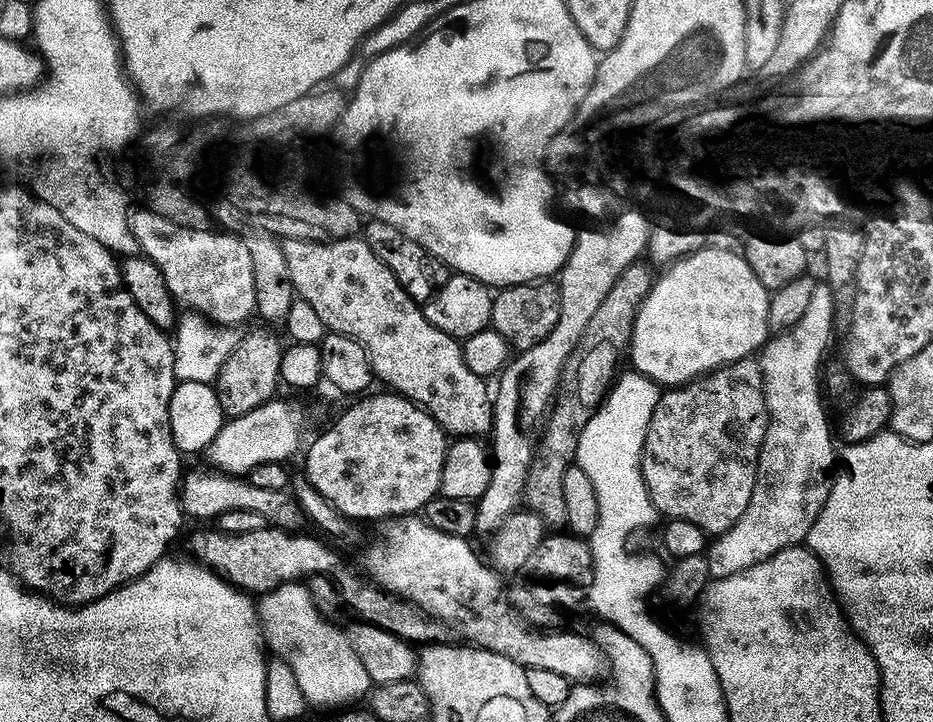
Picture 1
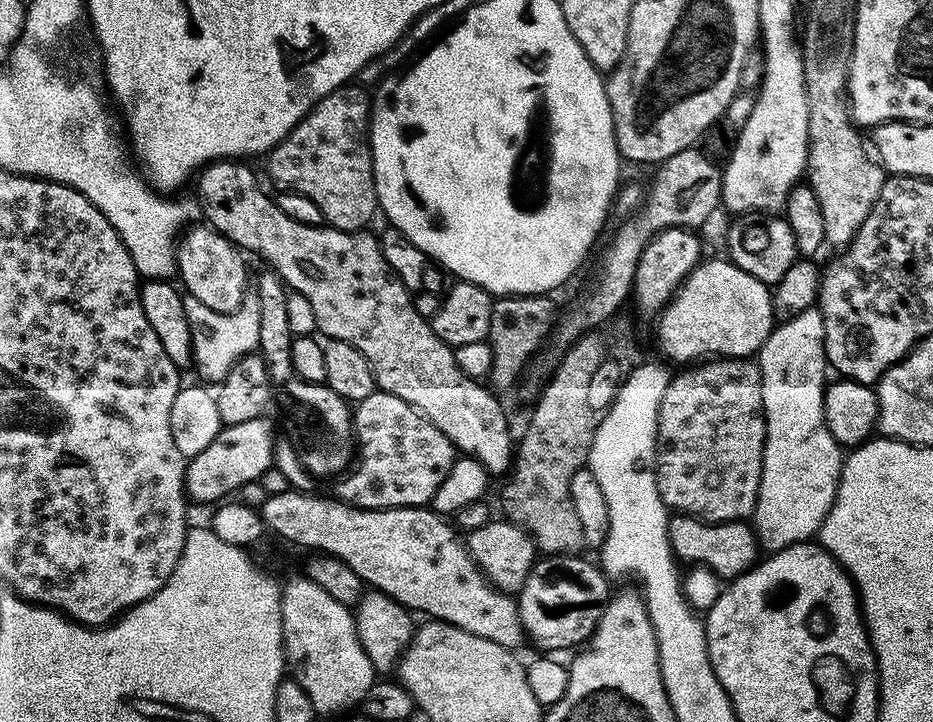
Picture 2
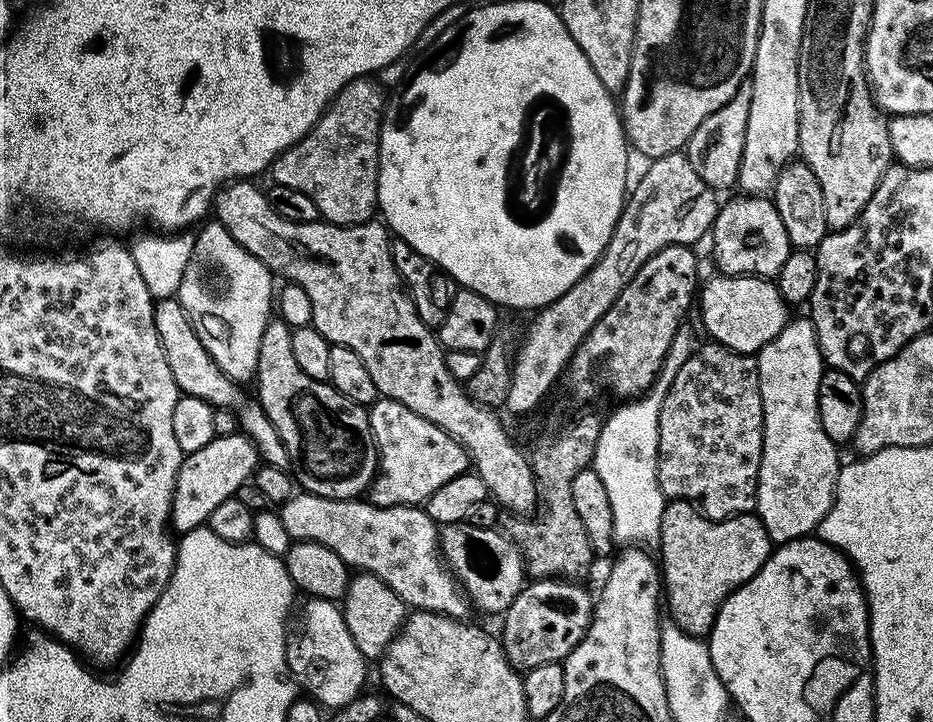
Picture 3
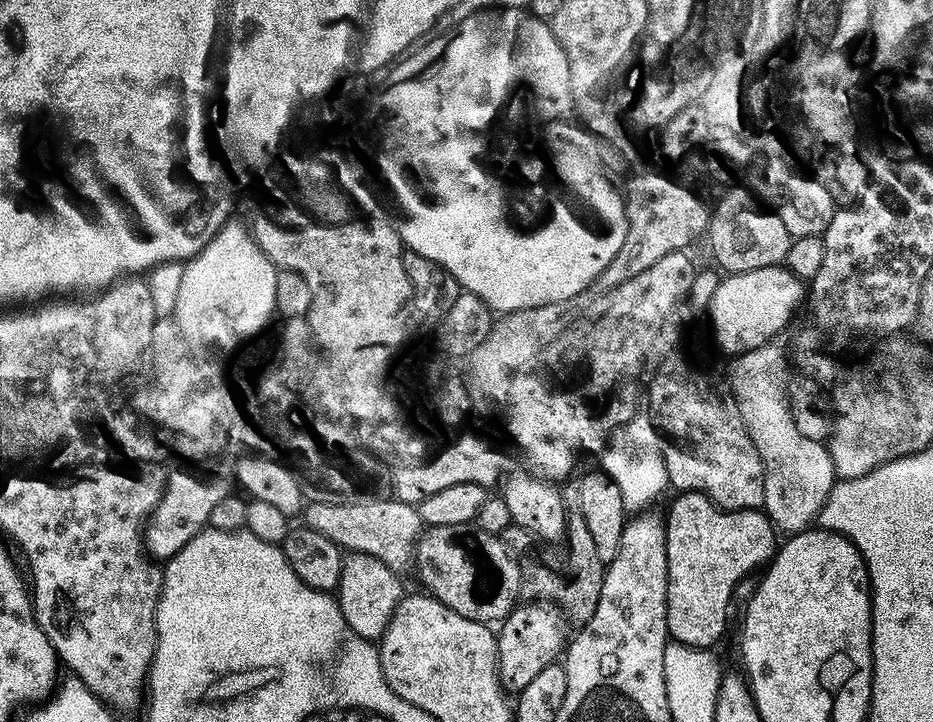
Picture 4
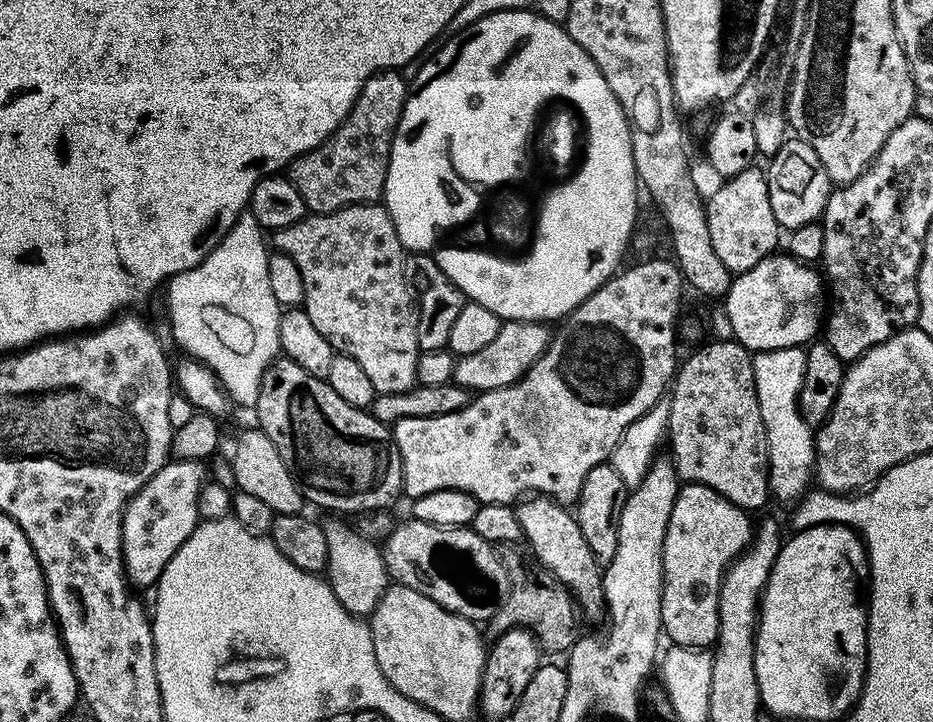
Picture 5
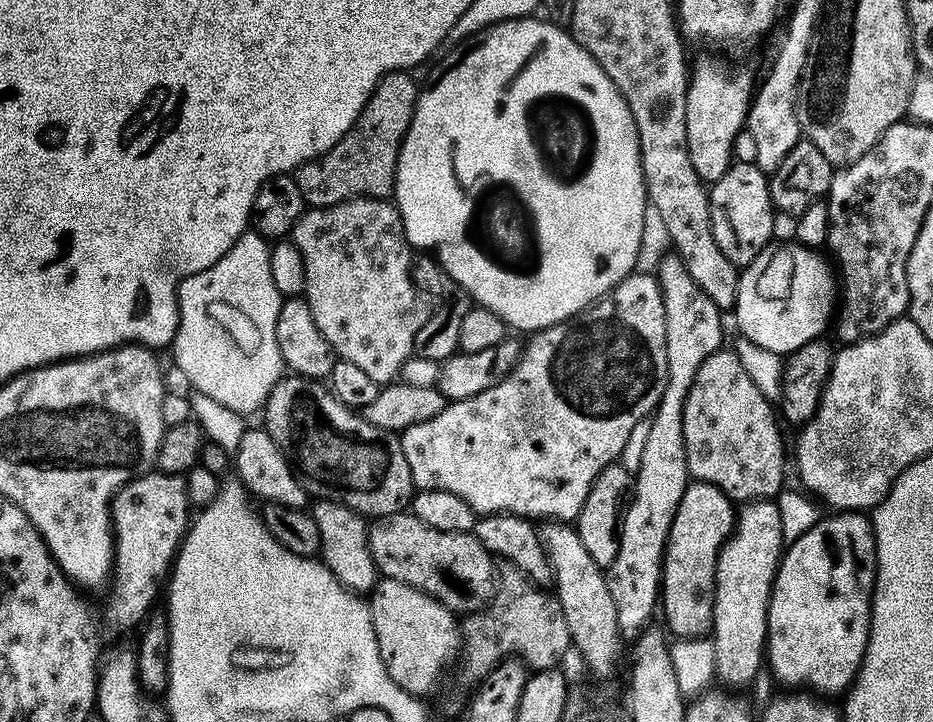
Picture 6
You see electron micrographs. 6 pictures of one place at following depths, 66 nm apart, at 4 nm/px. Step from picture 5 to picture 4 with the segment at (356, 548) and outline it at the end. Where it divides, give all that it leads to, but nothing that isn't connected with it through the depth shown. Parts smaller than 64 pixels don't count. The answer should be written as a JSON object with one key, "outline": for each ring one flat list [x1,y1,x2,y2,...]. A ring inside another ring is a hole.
{"outline":[[348,552,343,557,334,595,351,635,373,642,379,641,398,602,405,595,406,589,400,585,400,579,401,577,389,570,385,564,378,562,376,558,370,558,370,554]]}

